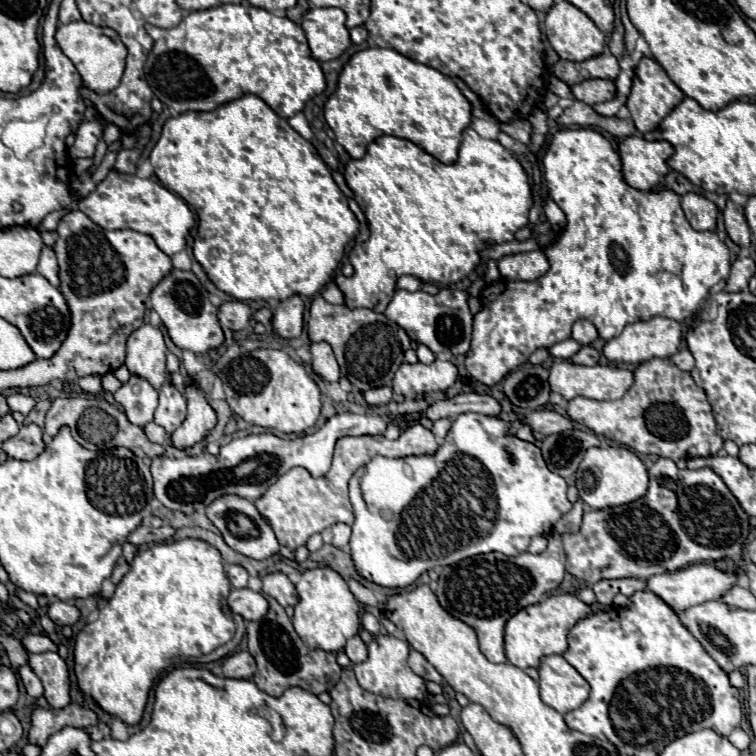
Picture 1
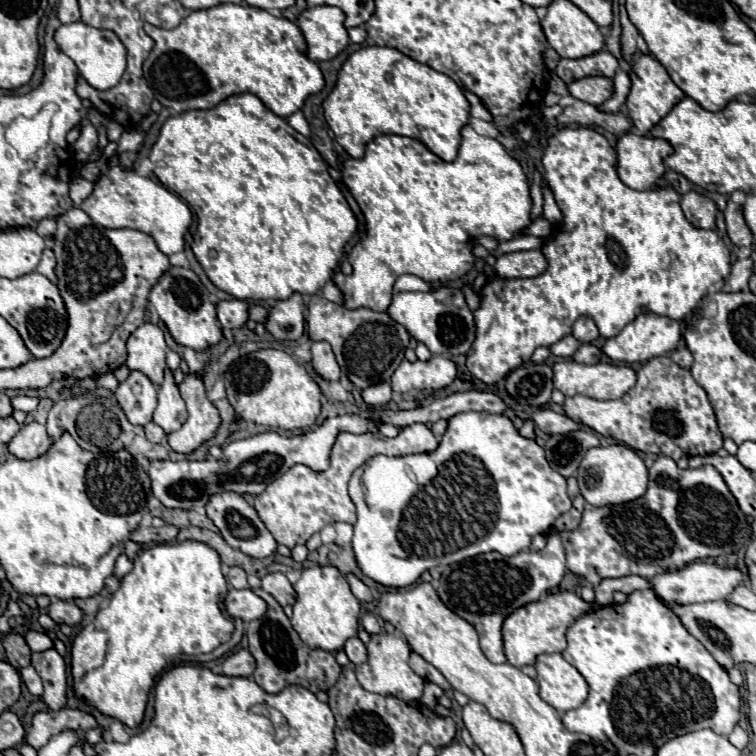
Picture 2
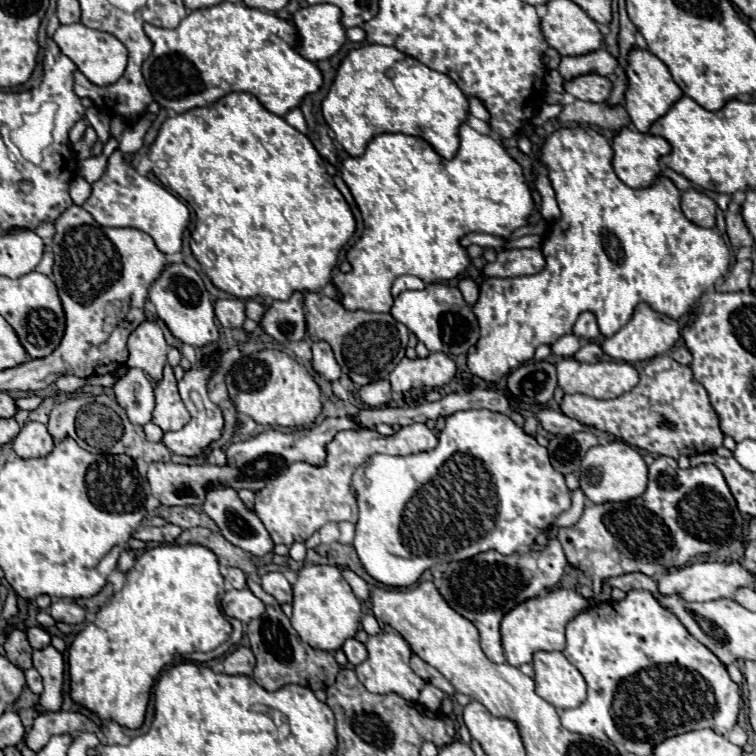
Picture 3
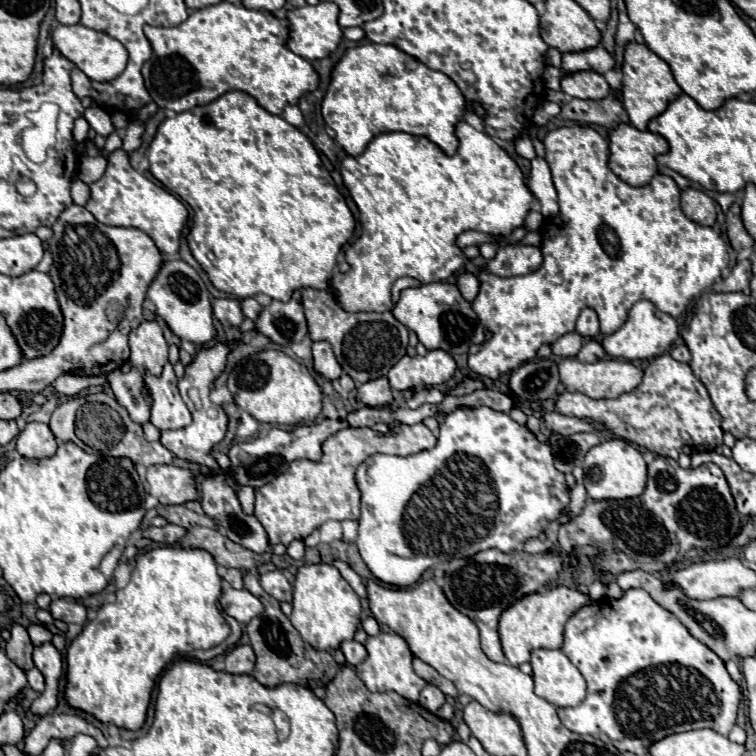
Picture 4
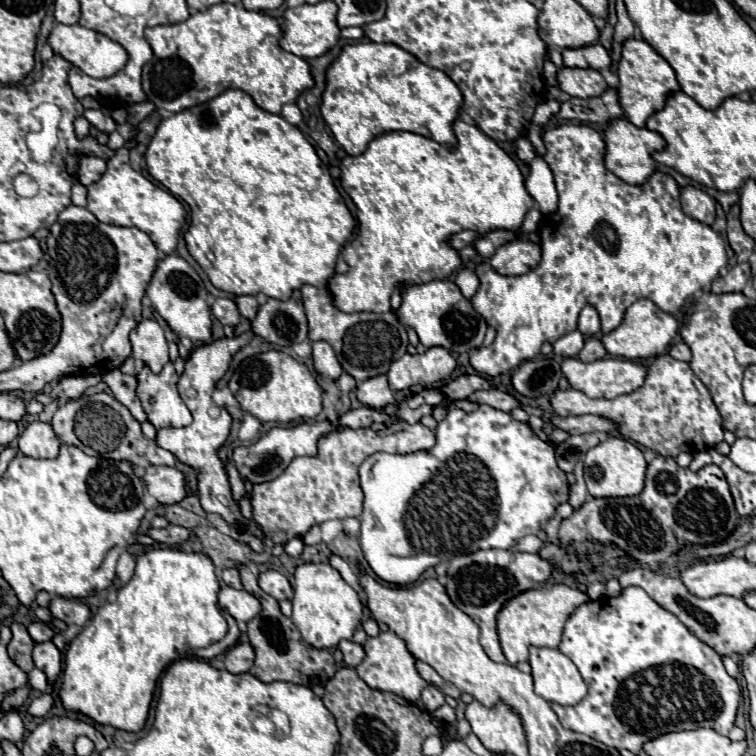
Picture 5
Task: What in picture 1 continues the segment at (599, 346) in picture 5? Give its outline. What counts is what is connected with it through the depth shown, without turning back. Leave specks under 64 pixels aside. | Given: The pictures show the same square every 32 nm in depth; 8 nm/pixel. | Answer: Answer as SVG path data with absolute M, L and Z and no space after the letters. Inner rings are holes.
M582 346L574 356L572 362L574 364L584 364L584 366L594 366L600 360L600 352L594 346Z

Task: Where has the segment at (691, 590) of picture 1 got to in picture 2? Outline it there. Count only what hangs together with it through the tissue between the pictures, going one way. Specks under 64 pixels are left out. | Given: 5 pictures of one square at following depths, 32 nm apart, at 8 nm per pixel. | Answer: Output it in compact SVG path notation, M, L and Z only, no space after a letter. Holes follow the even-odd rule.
M694 562L674 572L664 572L652 578L654 592L668 600L678 604L694 604L694 602L708 602L708 600L724 600L728 598L736 586L740 586L748 578L746 572L742 572L738 566L718 566L708 562Z

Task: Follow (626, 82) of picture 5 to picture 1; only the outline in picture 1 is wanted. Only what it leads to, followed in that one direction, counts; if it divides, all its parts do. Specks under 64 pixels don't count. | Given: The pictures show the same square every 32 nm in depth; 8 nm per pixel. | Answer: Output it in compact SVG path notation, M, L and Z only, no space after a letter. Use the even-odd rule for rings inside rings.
M644 56L636 70L634 70L634 78L632 78L632 92L628 96L628 110L632 112L632 120L634 120L634 126L638 128L638 132L650 132L654 130L662 118L676 106L682 102L684 98L684 92L668 78L668 74L664 72L664 68L660 68L658 64L654 64L656 60L654 58L648 58ZM634 112L642 112L642 114L634 114Z

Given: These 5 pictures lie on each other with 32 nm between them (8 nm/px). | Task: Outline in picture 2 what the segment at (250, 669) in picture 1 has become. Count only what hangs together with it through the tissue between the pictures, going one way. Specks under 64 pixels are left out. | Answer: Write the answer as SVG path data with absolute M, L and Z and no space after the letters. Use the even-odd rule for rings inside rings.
M240 648L232 654L228 654L222 666L224 666L226 676L252 676L252 672L256 668L256 660L246 648Z

